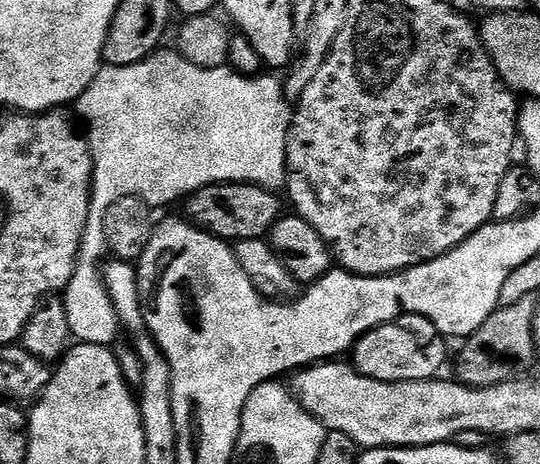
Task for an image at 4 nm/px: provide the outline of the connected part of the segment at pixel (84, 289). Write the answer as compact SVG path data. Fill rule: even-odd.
M161 48L156 51L156 53L149 56L144 62L139 62L138 64L130 64L129 66L109 66L105 65L102 69L96 73L94 80L84 92L82 96L78 99L78 107L80 106L80 118L79 121L82 123L84 121L83 129L86 131L86 137L88 140L88 147L90 148L90 156L92 157L92 207L90 208L90 216L86 220L86 232L82 234L82 244L80 245L80 251L78 252L78 260L76 261L76 267L74 268L74 276L70 280L68 287L62 292L62 301L64 307L66 308L66 317L70 320L70 332L72 333L73 339L77 343L85 342L86 344L94 344L95 346L106 346L112 348L117 345L118 339L116 337L119 334L122 334L122 327L120 321L118 320L118 312L114 312L114 304L110 300L108 295L108 289L104 283L104 271L101 269L102 263L105 261L105 258L108 254L108 245L106 244L106 230L105 222L106 215L110 212L110 207L113 204L116 204L118 200L128 199L128 198L141 198L143 202L148 205L149 208L157 208L156 206L168 206L171 202L176 202L181 198L181 200L187 199L189 196L196 193L197 190L206 188L207 186L213 186L219 182L247 182L250 186L263 186L264 189L270 190L273 192L279 191L285 185L286 182L286 144L288 143L288 128L290 125L290 106L284 97L284 88L281 82L281 79L276 76L268 76L272 78L262 78L263 76L249 76L246 74L240 74L238 71L229 68L227 65L219 66L218 68L198 68L194 64L190 64L186 59L184 59L181 54L179 54L175 49Z

